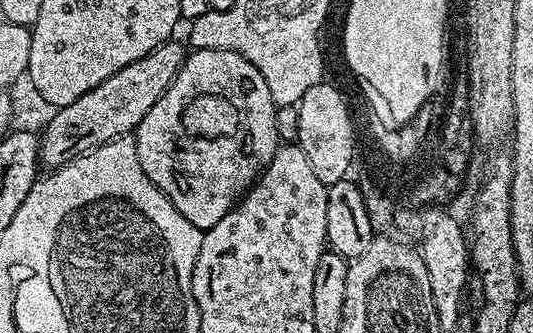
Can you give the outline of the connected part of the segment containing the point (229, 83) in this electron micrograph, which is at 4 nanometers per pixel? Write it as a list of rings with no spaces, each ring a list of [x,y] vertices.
[[[216,48],[188,53],[184,57],[183,66],[175,73],[175,78],[165,88],[163,95],[153,104],[153,108],[149,108],[149,112],[134,131],[133,137],[137,156],[141,160],[141,168],[145,172],[145,176],[149,176],[149,180],[153,180],[153,184],[157,184],[157,188],[161,192],[165,192],[165,196],[175,205],[177,212],[181,212],[181,216],[185,216],[185,220],[189,220],[189,224],[193,224],[199,230],[206,232],[209,228],[213,228],[213,224],[217,224],[217,220],[221,220],[231,211],[231,207],[247,193],[252,183],[262,174],[263,167],[268,166],[271,162],[271,157],[281,142],[275,123],[276,109],[273,96],[269,92],[269,84],[265,84],[265,76],[261,76],[258,68],[239,50]]]

